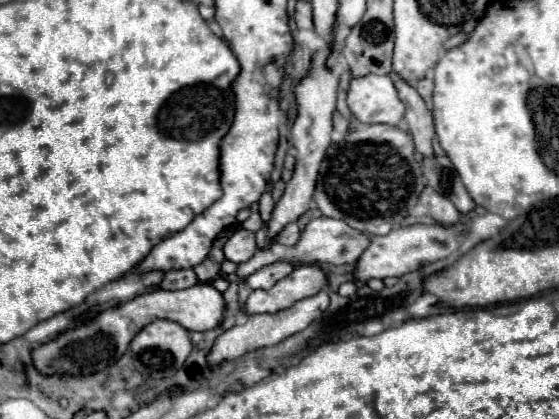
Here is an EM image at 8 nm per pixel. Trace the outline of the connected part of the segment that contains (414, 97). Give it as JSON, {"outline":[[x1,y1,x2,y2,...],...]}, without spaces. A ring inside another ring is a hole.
{"outline":[[394,77,394,87,398,91,400,101,406,105,404,119,408,123,408,131,414,137,416,151,422,155,434,155,432,151,434,123,432,123,432,115,428,113,422,97,408,81,402,81,402,77]]}

